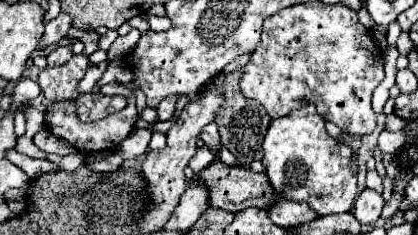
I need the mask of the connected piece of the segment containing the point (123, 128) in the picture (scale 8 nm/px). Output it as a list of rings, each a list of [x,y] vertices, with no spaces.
[[[110,83],[110,85],[104,85],[102,89],[100,89],[100,93],[114,93],[114,95],[122,95],[122,97],[126,97],[126,101],[128,101],[128,105],[122,109],[122,111],[118,111],[118,113],[112,113],[112,115],[108,115],[108,117],[104,117],[104,119],[100,119],[100,121],[90,121],[90,123],[82,123],[80,119],[78,119],[78,115],[76,115],[76,103],[72,103],[72,101],[58,101],[58,103],[54,103],[50,109],[56,109],[52,115],[48,115],[48,111],[46,111],[46,125],[48,125],[48,129],[56,135],[56,137],[60,137],[60,139],[64,139],[64,141],[68,141],[70,145],[74,145],[76,149],[80,149],[80,151],[102,151],[102,149],[116,149],[132,131],[134,131],[134,121],[136,121],[136,97],[134,97],[134,93],[128,89],[128,87],[124,87],[124,85],[120,85],[120,83]]]

